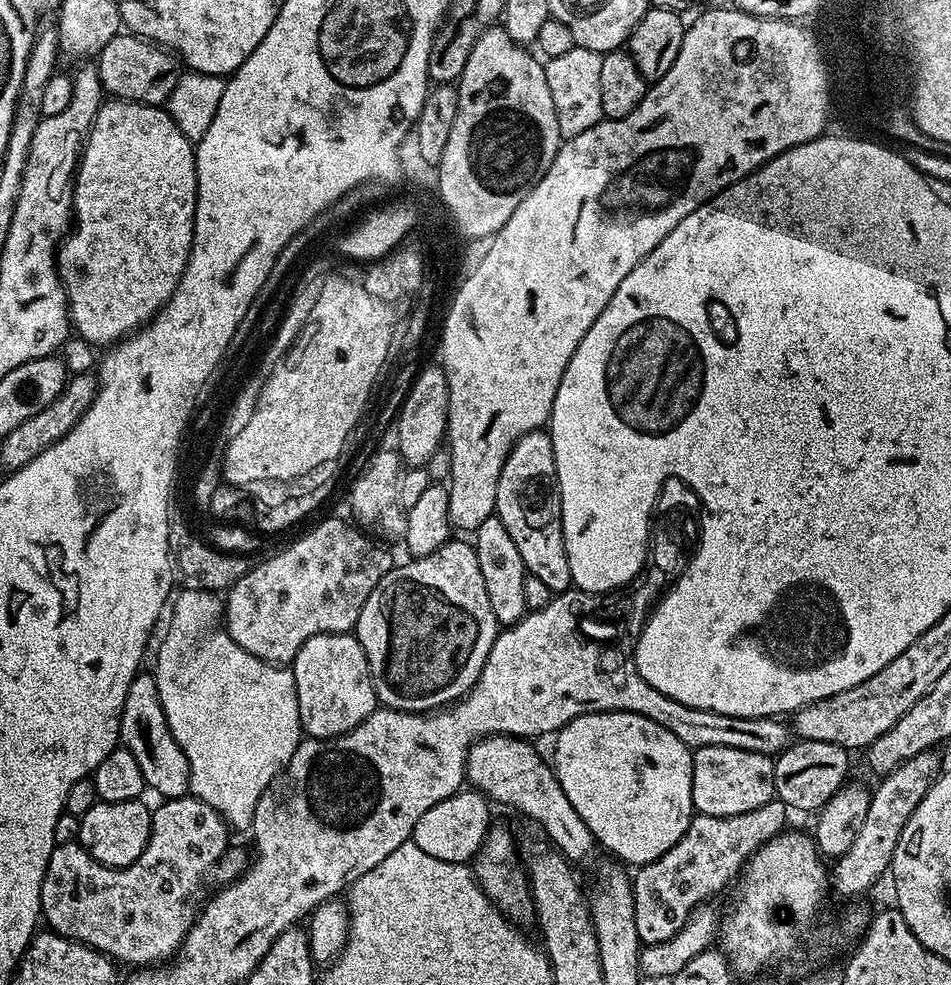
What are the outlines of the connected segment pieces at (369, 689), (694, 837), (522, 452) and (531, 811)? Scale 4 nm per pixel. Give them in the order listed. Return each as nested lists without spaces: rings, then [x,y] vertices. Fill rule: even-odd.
[[[323,632],[310,638],[291,662],[298,694],[300,727],[305,737],[325,740],[354,730],[378,707],[366,654],[347,632]]]
[[[773,798],[758,810],[729,816],[693,815],[690,826],[662,858],[639,865],[634,872],[634,922],[641,945],[657,944],[674,938],[695,908],[707,905],[715,892],[735,881],[748,859],[770,838],[785,831],[790,809]]]
[[[537,430],[518,438],[518,442],[508,451],[506,462],[502,466],[502,474],[498,478],[498,494],[494,515],[506,526],[506,531],[518,546],[518,554],[522,554],[527,575],[538,578],[550,586],[553,594],[567,592],[573,587],[570,574],[570,562],[566,558],[566,546],[562,534],[562,502],[558,490],[558,474],[554,462],[554,446],[552,434],[548,430]]]
[[[485,736],[472,745],[466,758],[466,780],[489,801],[497,800],[508,808],[517,808],[544,830],[543,835],[567,859],[579,865],[590,861],[598,852],[593,832],[570,805],[551,765],[536,753],[535,743],[519,736]]]

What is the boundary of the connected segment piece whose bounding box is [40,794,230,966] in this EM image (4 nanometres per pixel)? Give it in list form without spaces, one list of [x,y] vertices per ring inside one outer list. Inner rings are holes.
[[[187,794],[176,799],[165,799],[160,802],[157,808],[154,808],[154,831],[152,837],[148,840],[146,850],[142,850],[140,857],[125,868],[111,868],[102,862],[98,862],[79,842],[57,844],[56,849],[50,854],[50,862],[46,862],[46,874],[42,878],[40,914],[43,923],[48,923],[45,925],[51,931],[57,932],[59,936],[64,936],[68,940],[78,940],[81,944],[87,944],[88,947],[95,948],[97,952],[104,953],[105,956],[119,962],[121,965],[124,963],[132,964],[131,966],[156,966],[161,962],[171,961],[172,957],[176,955],[176,951],[180,948],[180,944],[186,938],[186,934],[191,930],[192,923],[196,921],[196,917],[202,907],[200,891],[204,888],[204,879],[210,876],[217,862],[222,858],[222,854],[227,852],[230,847],[228,835],[230,835],[228,823],[220,817],[220,812],[210,806],[206,806],[206,802],[202,802],[197,796]]]

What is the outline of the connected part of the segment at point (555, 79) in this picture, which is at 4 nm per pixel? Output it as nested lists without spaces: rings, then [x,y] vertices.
[[[571,48],[566,54],[548,60],[544,64],[546,83],[550,86],[550,98],[554,98],[554,114],[558,114],[558,130],[561,141],[590,130],[590,126],[605,119],[602,110],[602,55],[594,50]]]

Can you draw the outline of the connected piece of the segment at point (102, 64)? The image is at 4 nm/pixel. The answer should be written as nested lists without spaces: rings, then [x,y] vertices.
[[[131,34],[110,38],[99,56],[95,57],[94,63],[104,91],[109,97],[133,100],[139,104],[167,105],[170,94],[174,86],[178,86],[182,75],[181,65],[169,49],[161,48],[142,36]]]

